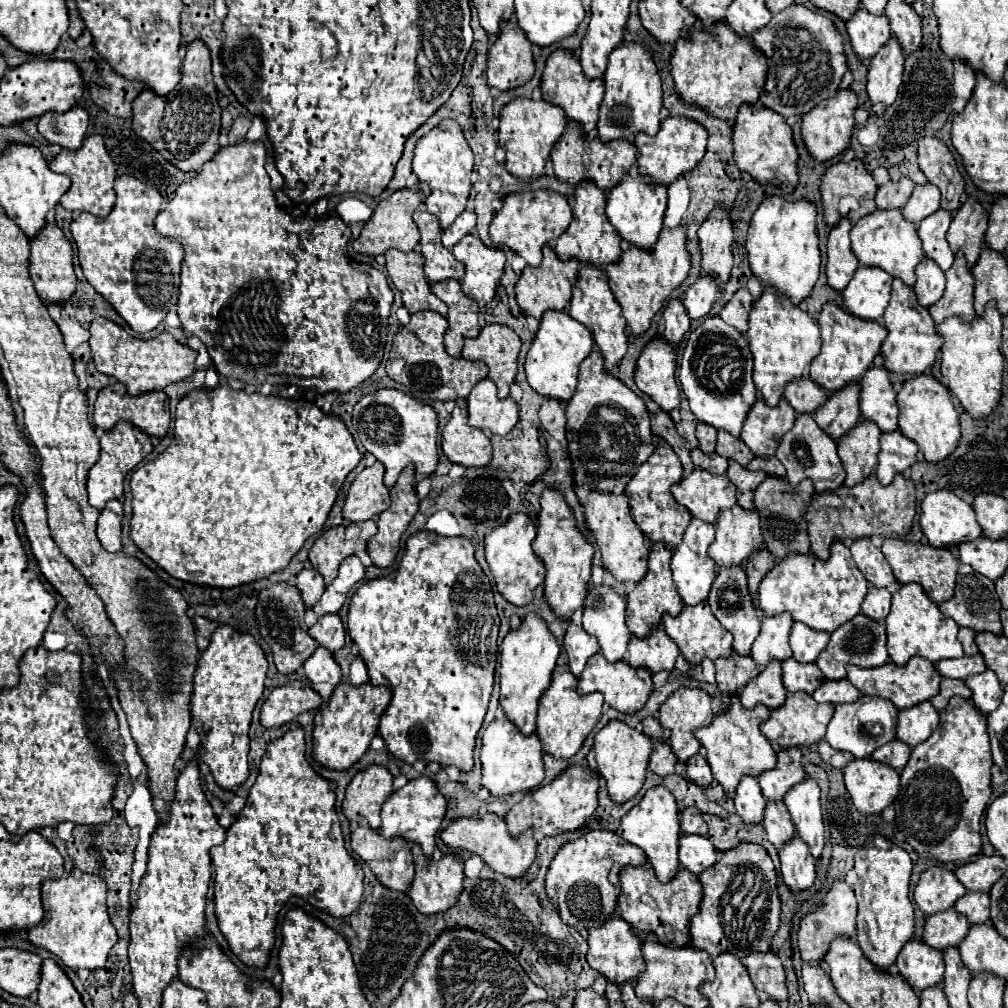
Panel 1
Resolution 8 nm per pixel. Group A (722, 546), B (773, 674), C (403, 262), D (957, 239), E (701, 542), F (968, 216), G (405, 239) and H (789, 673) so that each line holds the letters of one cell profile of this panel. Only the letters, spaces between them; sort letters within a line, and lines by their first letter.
A
B
C
D F
E
G
H

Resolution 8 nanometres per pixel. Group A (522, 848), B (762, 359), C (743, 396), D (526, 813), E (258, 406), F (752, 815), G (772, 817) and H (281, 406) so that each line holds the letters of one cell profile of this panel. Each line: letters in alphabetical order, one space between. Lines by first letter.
A
B
C
D
E H
F
G

